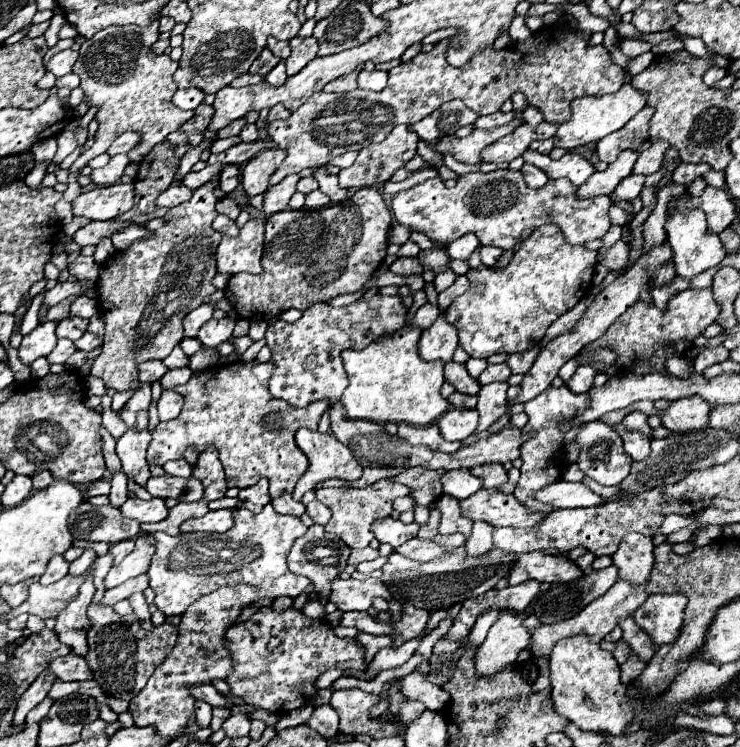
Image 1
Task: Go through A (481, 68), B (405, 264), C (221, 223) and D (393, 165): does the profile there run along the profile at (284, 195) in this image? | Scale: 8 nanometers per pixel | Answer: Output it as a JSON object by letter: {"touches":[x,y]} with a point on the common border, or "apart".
{"A":{"touches":[284,178]},"B":"apart","C":"apart","D":"apart"}

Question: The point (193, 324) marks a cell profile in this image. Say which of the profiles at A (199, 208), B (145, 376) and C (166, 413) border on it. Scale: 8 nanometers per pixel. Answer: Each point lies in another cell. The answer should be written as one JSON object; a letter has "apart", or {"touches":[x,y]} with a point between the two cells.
{"A":{"touches":[187,314]},"B":"apart","C":"apart"}

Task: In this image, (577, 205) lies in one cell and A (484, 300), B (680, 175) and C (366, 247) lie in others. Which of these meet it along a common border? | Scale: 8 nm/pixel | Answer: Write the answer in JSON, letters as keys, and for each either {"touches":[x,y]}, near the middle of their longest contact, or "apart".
{"A":{"touches":[561,232]},"B":"apart","C":{"touches":[391,212]}}

